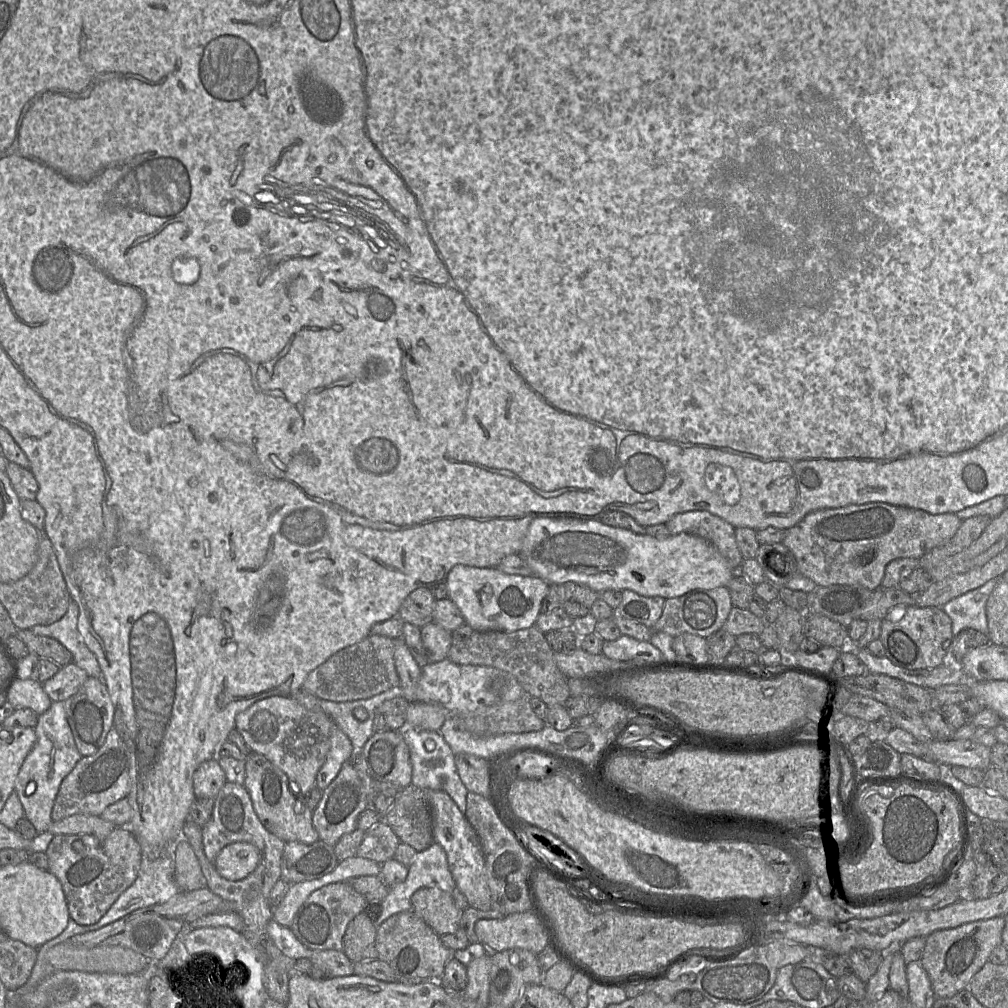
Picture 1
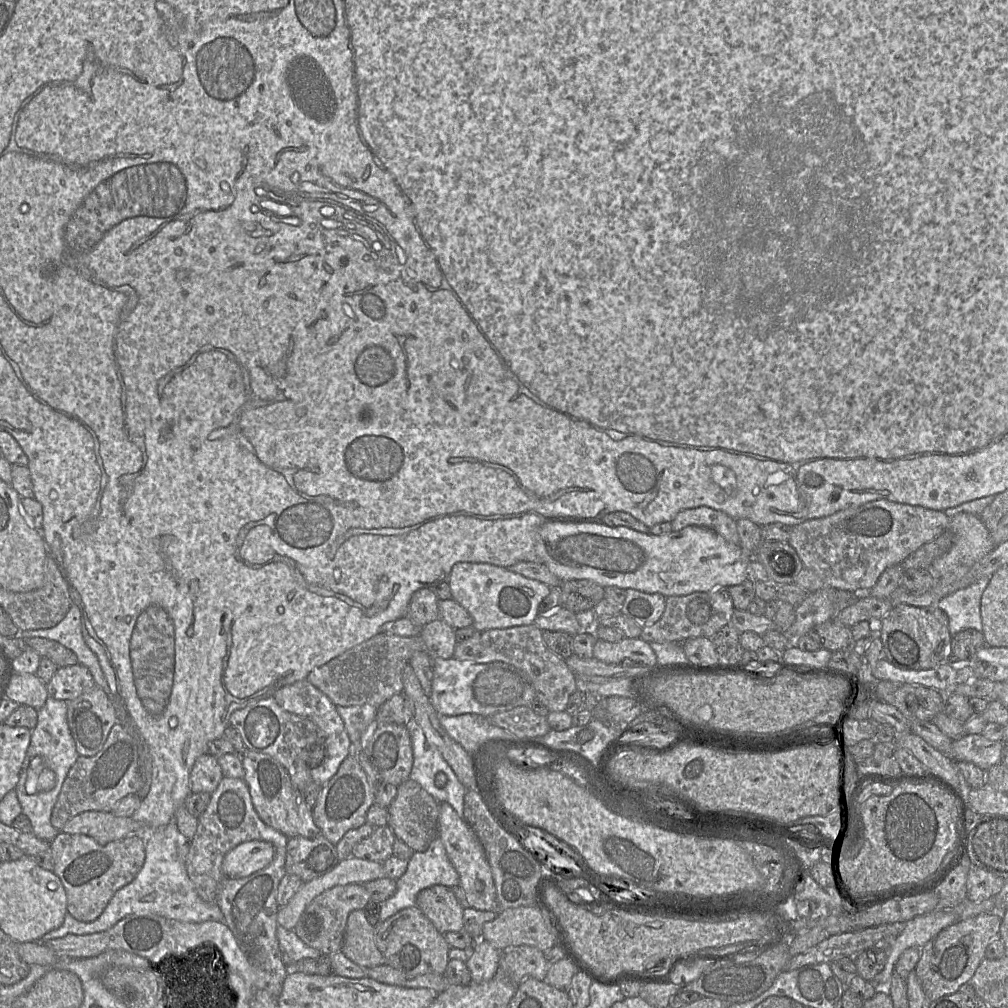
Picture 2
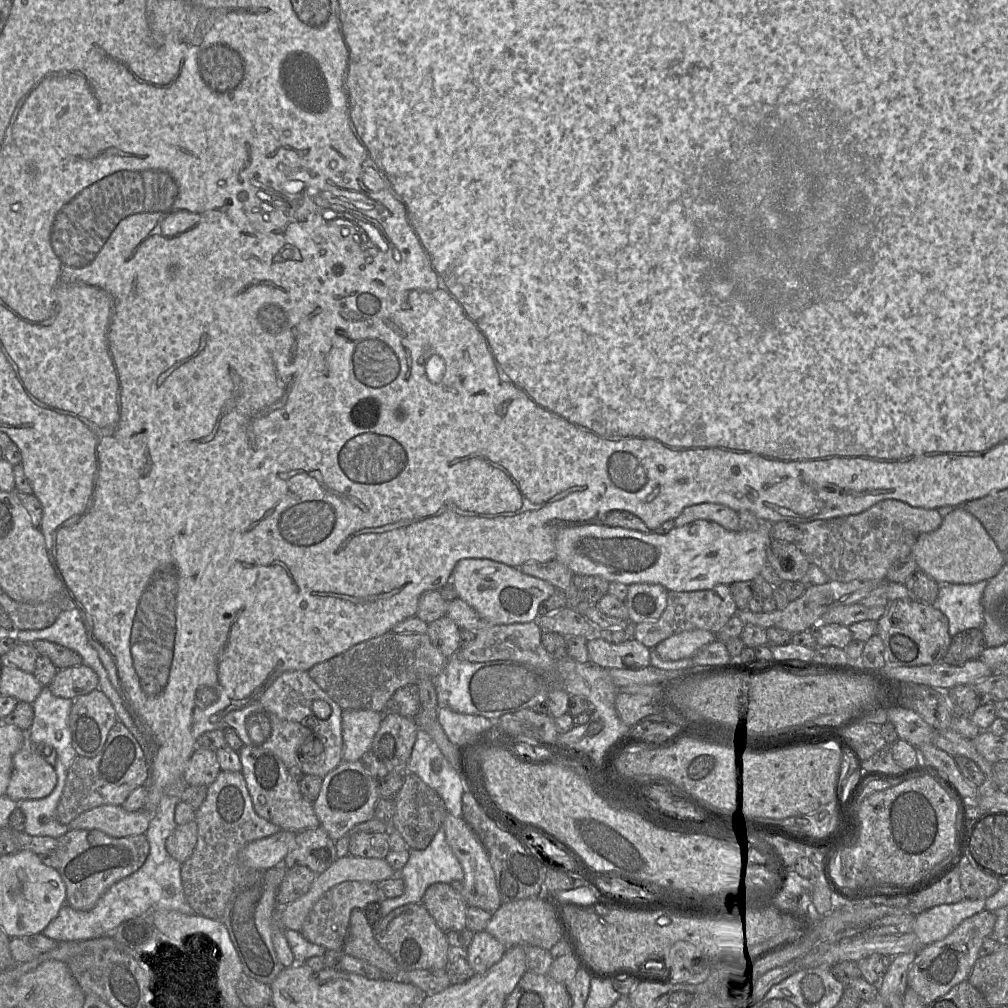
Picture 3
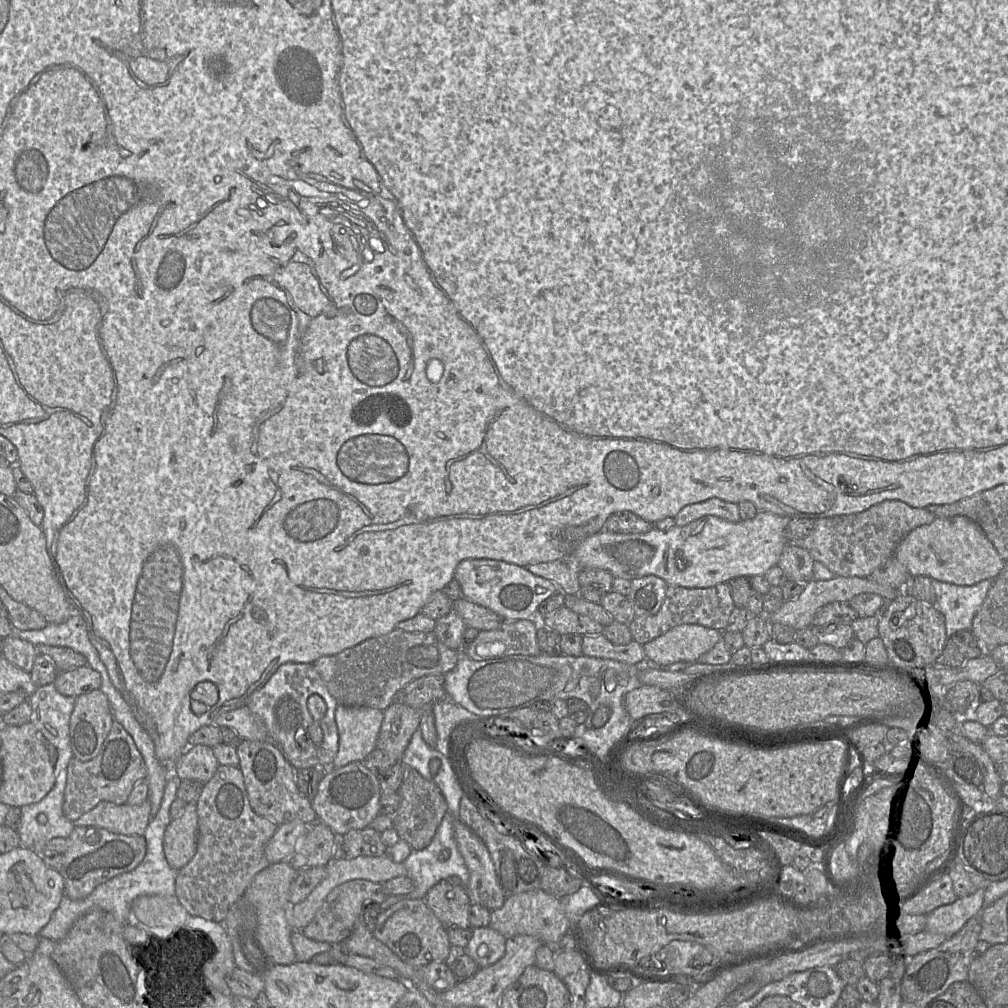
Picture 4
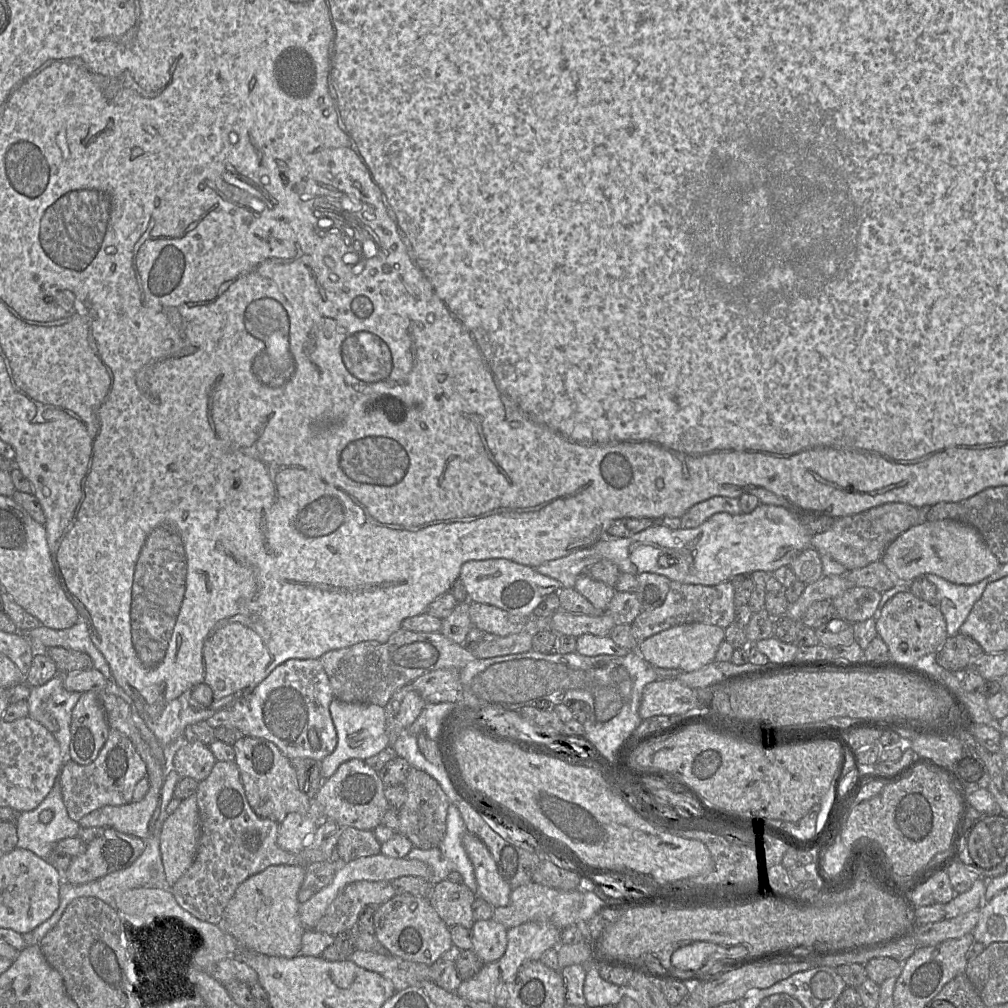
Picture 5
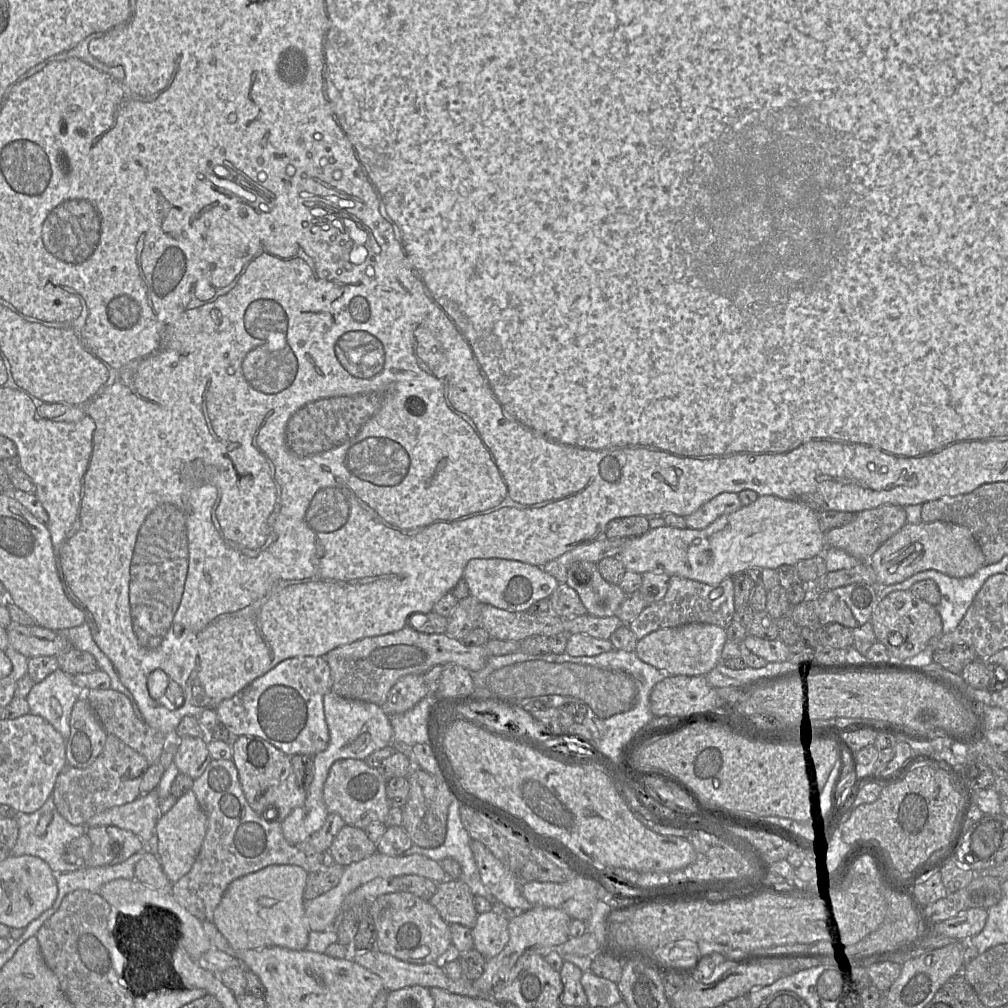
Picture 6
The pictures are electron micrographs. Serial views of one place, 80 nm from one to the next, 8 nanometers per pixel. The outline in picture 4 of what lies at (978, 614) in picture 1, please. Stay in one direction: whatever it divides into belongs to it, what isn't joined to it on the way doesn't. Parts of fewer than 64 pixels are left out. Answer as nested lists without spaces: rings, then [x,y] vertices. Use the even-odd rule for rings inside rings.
[[[931,579],[936,595],[936,607],[945,618],[946,635],[971,628],[973,618],[993,580],[986,579],[975,585],[956,585]]]

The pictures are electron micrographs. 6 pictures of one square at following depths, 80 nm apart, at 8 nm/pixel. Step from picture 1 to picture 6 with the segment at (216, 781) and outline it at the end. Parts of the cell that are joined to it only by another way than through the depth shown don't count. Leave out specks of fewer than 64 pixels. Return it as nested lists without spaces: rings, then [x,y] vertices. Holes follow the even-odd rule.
[[[182,737],[173,761],[180,773],[186,774],[194,780],[197,779],[212,761],[207,747],[207,739]]]

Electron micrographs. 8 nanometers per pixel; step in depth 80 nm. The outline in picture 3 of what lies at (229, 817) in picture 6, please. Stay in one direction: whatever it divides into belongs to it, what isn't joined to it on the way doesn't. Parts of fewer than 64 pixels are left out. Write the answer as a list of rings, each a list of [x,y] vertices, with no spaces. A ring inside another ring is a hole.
[[[220,771],[215,781],[207,787],[207,794],[206,798],[203,801],[202,805],[198,810],[196,810],[196,816],[195,821],[197,824],[197,843],[194,848],[193,853],[191,856],[181,865],[181,882],[183,886],[183,891],[185,898],[190,905],[190,907],[193,909],[196,915],[200,915],[212,920],[222,920],[224,910],[226,907],[226,904],[235,890],[235,888],[238,886],[238,884],[251,872],[249,869],[247,869],[242,863],[240,858],[240,852],[242,849],[250,842],[255,840],[260,840],[263,838],[269,837],[269,834],[271,833],[278,833],[280,830],[282,830],[279,826],[267,821],[266,819],[260,817],[256,811],[254,810],[252,798],[248,792],[246,781],[244,776],[241,772],[234,772],[234,771]]]

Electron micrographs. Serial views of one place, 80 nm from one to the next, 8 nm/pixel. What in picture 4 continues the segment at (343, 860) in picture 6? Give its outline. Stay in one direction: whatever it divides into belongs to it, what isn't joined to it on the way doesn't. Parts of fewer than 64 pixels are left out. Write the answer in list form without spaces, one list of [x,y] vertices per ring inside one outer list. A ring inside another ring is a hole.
[[[373,828],[350,830],[342,836],[345,858],[360,856],[383,856],[387,846],[381,840],[381,833]]]

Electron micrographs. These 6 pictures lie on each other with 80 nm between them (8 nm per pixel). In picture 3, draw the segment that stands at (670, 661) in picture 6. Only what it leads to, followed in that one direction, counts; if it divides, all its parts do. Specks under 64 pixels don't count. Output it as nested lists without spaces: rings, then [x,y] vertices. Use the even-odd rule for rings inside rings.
[[[703,629],[683,631],[658,643],[654,650],[663,660],[691,658],[701,647],[716,640],[716,634]]]

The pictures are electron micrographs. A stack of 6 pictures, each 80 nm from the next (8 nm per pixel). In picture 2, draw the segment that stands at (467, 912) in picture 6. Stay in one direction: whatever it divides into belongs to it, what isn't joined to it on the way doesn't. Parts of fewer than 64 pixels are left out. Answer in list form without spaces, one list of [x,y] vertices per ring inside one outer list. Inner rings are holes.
[[[434,885],[423,889],[416,897],[416,906],[440,933],[463,930],[464,906],[451,888]]]

